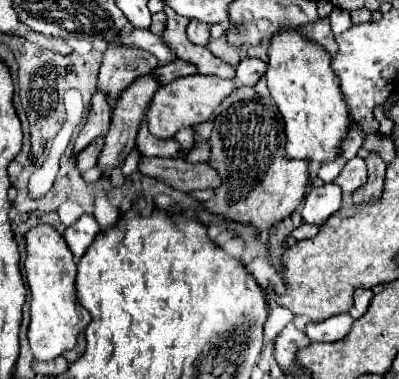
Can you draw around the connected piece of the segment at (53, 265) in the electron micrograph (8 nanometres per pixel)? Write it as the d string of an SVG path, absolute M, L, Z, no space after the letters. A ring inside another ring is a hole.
M38 225L30 229L26 235L26 283L30 287L32 299L30 299L30 327L28 327L28 339L34 353L34 359L48 361L64 351L72 349L76 345L76 337L86 325L90 323L88 313L82 309L78 311L78 297L76 297L76 263L74 255L70 253L64 237L58 233L58 229L50 225Z

